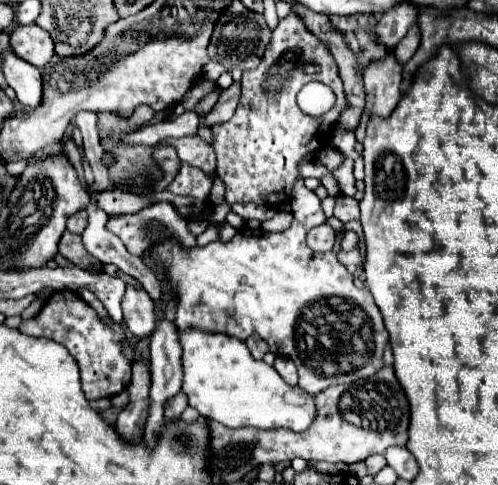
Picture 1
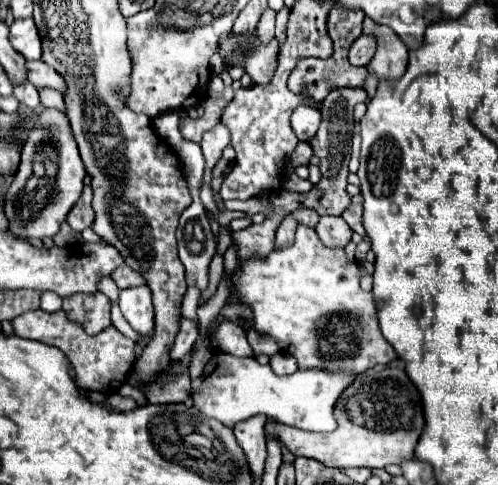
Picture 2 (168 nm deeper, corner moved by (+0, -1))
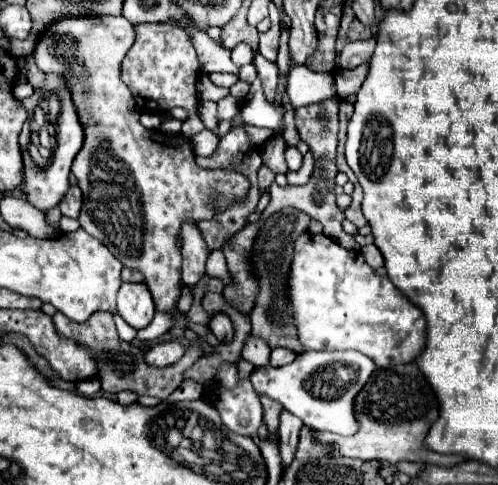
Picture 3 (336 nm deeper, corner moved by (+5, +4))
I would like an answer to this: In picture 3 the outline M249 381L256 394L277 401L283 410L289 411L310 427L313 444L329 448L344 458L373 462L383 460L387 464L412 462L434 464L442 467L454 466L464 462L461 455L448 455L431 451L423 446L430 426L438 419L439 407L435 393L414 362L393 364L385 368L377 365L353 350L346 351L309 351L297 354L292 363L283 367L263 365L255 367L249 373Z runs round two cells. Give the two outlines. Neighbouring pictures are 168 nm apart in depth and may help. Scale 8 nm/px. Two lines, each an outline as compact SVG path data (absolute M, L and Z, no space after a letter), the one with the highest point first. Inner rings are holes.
M353 350L346 351L309 351L297 354L292 363L283 367L263 365L249 373L249 381L256 394L277 401L283 410L289 411L311 430L331 432L350 436L357 432L357 422L353 416L353 402L377 365Z
M414 362L393 364L375 368L364 388L354 398L353 416L357 432L350 436L313 430L313 444L329 448L344 458L373 462L383 460L387 464L412 462L434 464L442 467L464 462L461 455L448 455L431 451L423 446L430 426L438 419L439 407L435 393Z

